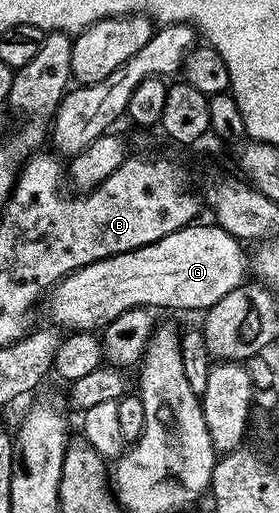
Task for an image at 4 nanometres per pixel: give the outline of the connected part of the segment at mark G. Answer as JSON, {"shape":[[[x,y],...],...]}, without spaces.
{"shape":[[[192,223],[133,251],[101,259],[77,271],[70,273],[52,287],[45,297],[47,313],[52,326],[63,331],[99,331],[109,324],[117,315],[130,309],[150,307],[159,309],[199,309],[205,311],[213,307],[219,299],[225,299],[238,285],[244,284],[246,273],[249,273],[249,257],[243,254],[244,246],[231,233],[226,233],[220,225]]]}

